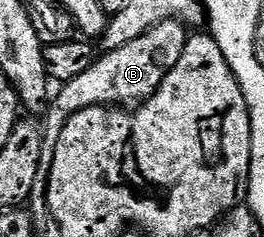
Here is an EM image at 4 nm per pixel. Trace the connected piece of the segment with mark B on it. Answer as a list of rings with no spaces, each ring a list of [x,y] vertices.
[[[178,19],[162,21],[146,33],[142,33],[142,37],[130,41],[130,45],[122,45],[122,49],[104,51],[97,58],[96,63],[90,65],[90,69],[86,69],[86,73],[81,73],[79,77],[74,77],[74,81],[63,84],[57,95],[55,92],[42,119],[44,148],[42,157],[38,157],[38,178],[34,181],[30,200],[30,214],[33,220],[40,221],[40,219],[47,220],[49,218],[46,198],[48,178],[50,169],[54,165],[54,149],[58,145],[58,137],[62,133],[66,121],[70,121],[70,117],[74,117],[74,113],[87,107],[143,103],[159,89],[166,73],[170,73],[170,69],[174,69],[174,65],[178,65],[178,57],[182,57],[182,49],[186,49],[189,34],[189,28],[185,27]]]

